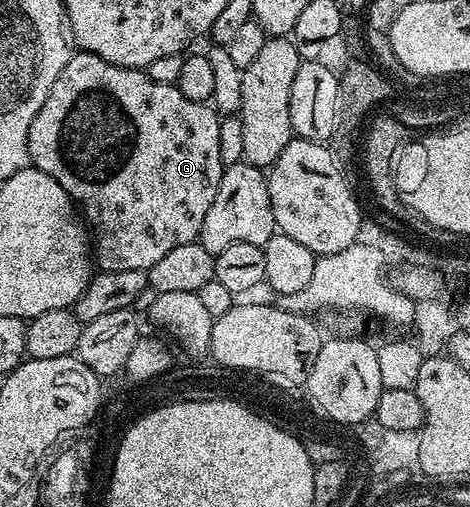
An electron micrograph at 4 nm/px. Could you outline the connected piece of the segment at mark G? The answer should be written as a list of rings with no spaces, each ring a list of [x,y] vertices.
[[[77,51],[70,56],[67,67],[59,71],[59,79],[55,79],[43,107],[39,107],[39,113],[31,123],[29,159],[36,168],[42,169],[44,173],[51,175],[51,179],[60,183],[63,191],[67,191],[67,195],[73,200],[74,206],[83,214],[91,234],[91,253],[98,270],[148,271],[152,265],[159,263],[159,259],[163,259],[163,255],[167,255],[167,251],[183,247],[183,243],[191,243],[200,238],[203,219],[207,219],[207,210],[215,199],[215,191],[219,191],[219,179],[225,170],[225,165],[219,159],[220,126],[221,117],[212,104],[187,99],[187,95],[179,92],[176,85],[155,83],[155,79],[151,79],[148,72],[112,65],[99,59],[99,55]]]

